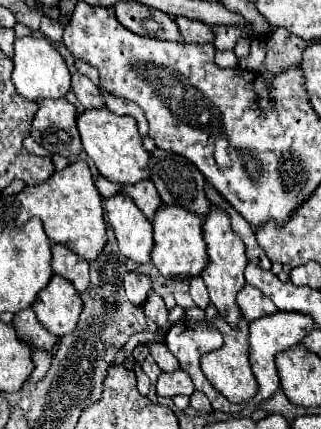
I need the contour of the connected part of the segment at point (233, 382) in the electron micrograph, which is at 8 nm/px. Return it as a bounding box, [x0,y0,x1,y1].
[200,315,258,403]

